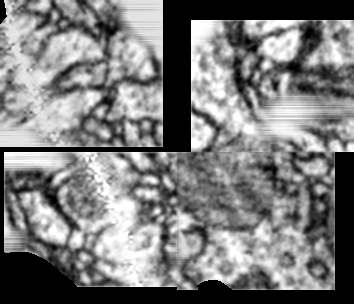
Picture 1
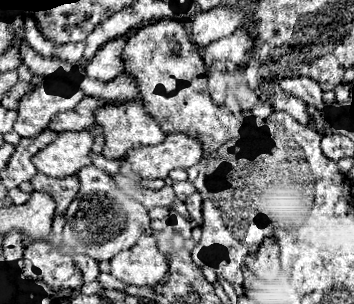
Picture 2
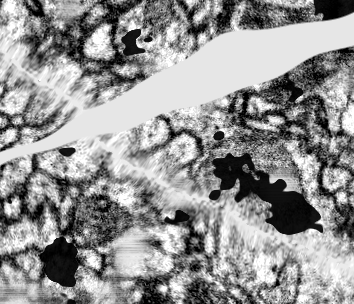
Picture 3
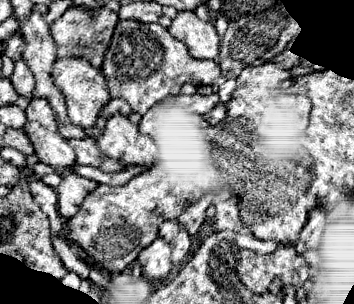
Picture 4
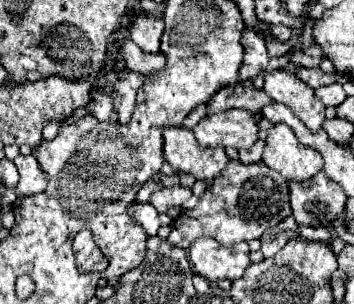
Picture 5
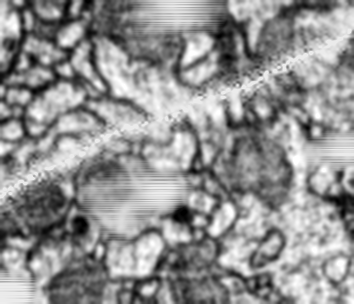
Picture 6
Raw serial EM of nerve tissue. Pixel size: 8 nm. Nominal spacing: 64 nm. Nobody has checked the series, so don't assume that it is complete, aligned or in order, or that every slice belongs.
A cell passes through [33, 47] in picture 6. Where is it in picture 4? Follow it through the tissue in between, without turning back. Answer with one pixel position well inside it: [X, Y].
[9, 154]

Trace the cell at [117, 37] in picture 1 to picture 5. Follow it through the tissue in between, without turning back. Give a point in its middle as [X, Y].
[236, 128]

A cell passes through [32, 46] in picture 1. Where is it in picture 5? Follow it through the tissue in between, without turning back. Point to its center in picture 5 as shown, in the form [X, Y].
[315, 78]

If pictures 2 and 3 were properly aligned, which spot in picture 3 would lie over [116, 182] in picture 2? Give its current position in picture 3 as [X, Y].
[126, 189]

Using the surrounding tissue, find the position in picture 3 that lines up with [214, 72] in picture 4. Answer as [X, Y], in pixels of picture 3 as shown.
[186, 250]

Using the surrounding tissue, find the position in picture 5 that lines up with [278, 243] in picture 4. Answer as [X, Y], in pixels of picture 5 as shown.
[43, 136]

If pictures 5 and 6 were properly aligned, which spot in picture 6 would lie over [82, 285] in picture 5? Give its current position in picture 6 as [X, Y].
[278, 277]

